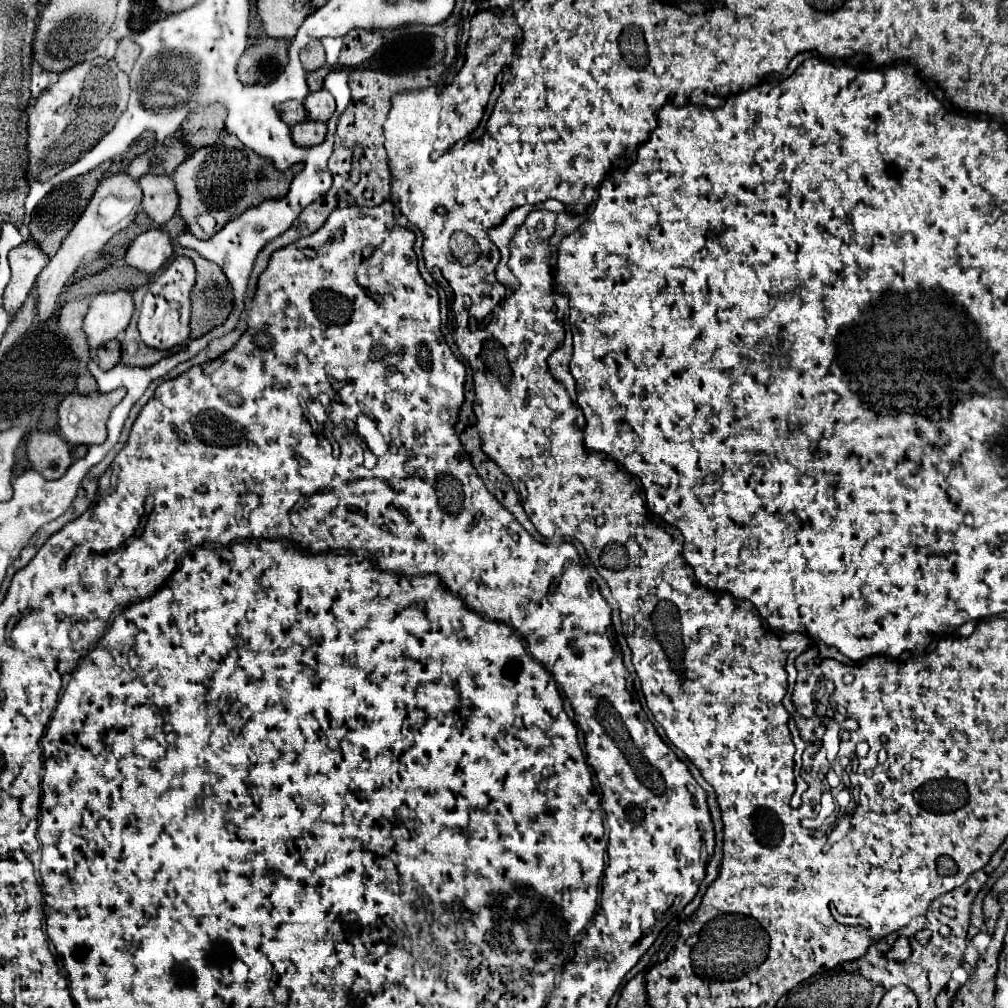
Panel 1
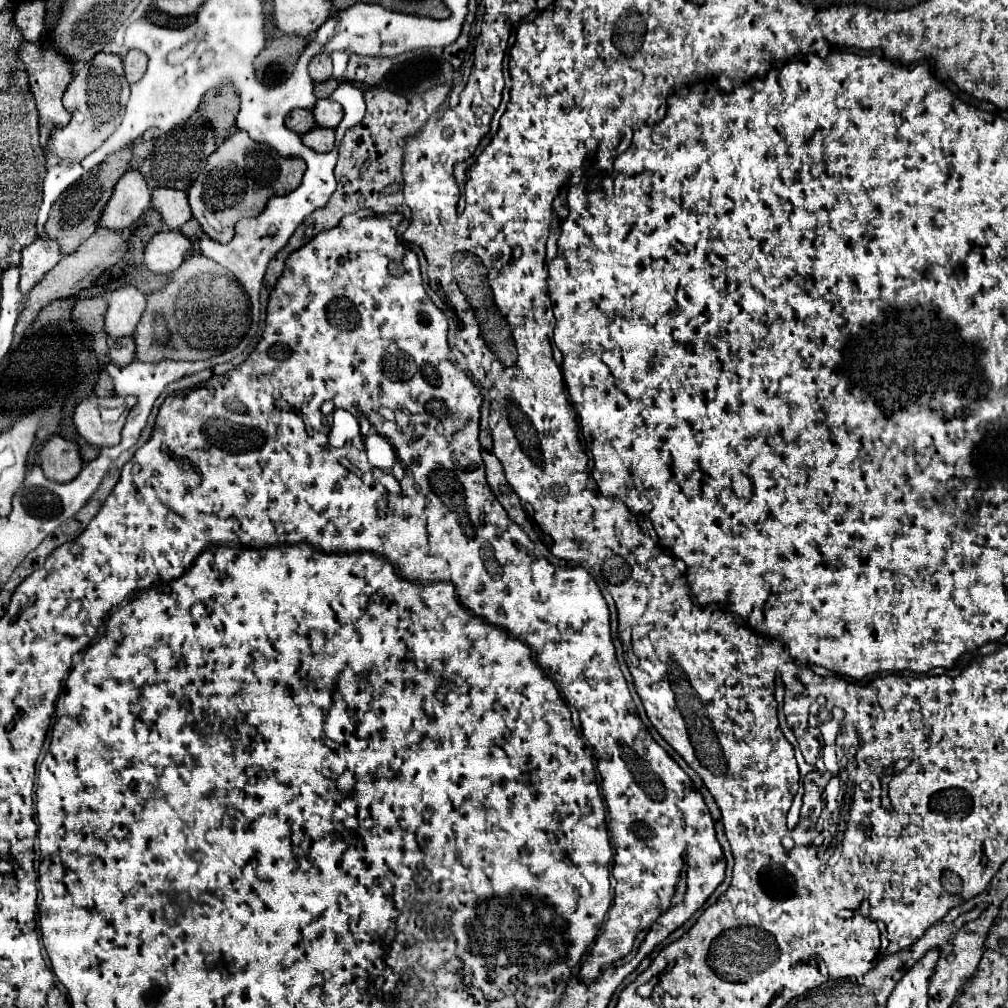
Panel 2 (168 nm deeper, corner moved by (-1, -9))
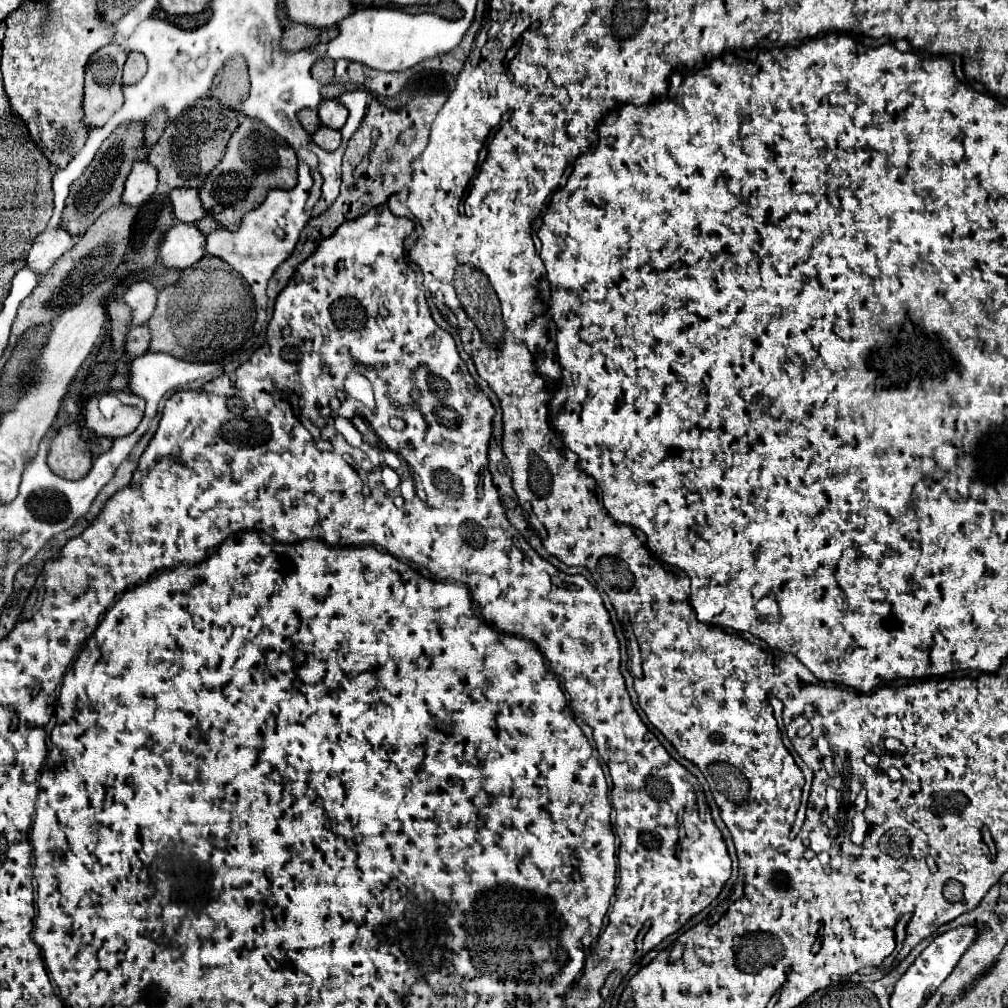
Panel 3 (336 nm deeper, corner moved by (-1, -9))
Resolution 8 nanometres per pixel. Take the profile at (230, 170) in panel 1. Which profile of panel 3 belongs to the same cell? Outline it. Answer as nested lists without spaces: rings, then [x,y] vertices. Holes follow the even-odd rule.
[[[245,119],[229,139],[225,157],[213,171],[209,171],[205,185],[199,189],[199,197],[205,213],[211,215],[219,227],[237,231],[241,217],[247,211],[257,209],[271,189],[293,189],[295,185],[297,185],[295,151],[263,123]]]

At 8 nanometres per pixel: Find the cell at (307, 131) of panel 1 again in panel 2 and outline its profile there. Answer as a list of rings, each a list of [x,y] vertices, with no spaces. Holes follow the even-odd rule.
[[[313,127],[309,133],[303,135],[303,143],[309,145],[315,151],[327,153],[335,147],[335,131],[333,129],[323,129],[323,127]]]

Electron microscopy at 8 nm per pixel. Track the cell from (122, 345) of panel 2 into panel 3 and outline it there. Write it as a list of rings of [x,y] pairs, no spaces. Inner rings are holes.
[[[145,325],[131,327],[127,333],[127,341],[125,341],[125,353],[129,357],[139,357],[147,351],[149,341],[151,341],[151,337],[149,337],[149,329]]]

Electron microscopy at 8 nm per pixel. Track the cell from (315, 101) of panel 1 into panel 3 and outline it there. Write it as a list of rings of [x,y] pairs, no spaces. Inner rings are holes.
[[[323,99],[319,105],[321,125],[331,129],[341,129],[347,121],[347,109],[337,99]]]

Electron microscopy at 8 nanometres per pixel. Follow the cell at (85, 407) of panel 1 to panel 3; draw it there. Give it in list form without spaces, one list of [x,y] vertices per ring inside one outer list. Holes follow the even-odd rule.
[[[91,397],[85,405],[85,425],[99,437],[117,439],[129,435],[141,421],[145,411],[145,401],[141,399],[141,407],[123,407],[111,421],[105,421],[97,409],[97,397]]]

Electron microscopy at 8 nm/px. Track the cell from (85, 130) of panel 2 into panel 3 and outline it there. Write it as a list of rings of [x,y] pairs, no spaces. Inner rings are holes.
[[[111,43],[101,47],[97,53],[93,53],[93,57],[89,59],[89,65],[85,69],[85,99],[83,99],[83,109],[85,109],[85,125],[89,129],[97,129],[103,127],[109,119],[109,115],[113,115],[121,105],[123,105],[123,83],[121,83],[121,73],[123,73],[123,65],[125,65],[125,51]]]

